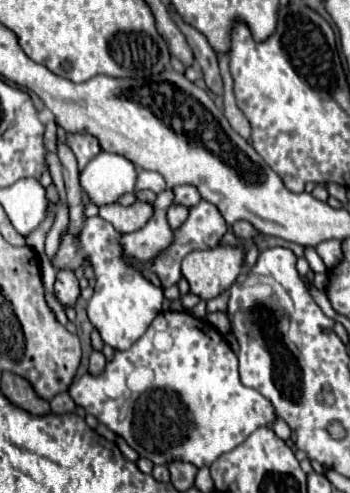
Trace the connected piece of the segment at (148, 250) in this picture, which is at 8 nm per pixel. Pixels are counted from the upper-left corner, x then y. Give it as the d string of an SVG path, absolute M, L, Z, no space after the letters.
M165 189L163 193L157 195L157 201L153 203L153 207L155 207L153 219L143 229L139 229L135 233L127 233L125 237L122 237L121 244L124 253L143 263L149 263L173 241L173 231L165 217L165 211L171 205L173 197L175 195L171 193L171 189Z

